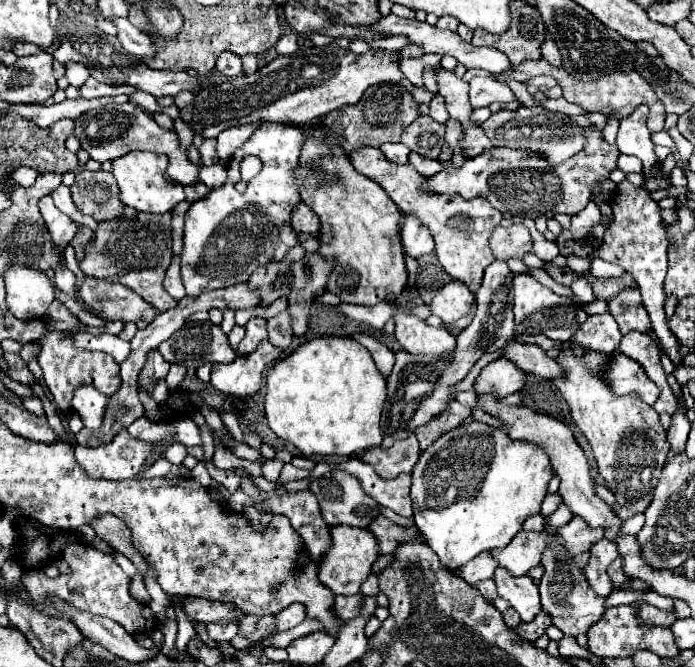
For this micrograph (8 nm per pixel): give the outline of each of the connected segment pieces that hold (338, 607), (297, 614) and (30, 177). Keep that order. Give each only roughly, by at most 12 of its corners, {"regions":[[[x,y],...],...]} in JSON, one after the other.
{"regions":[[[362,594],[334,596],[332,612],[340,622],[358,614]],[[302,604],[278,612],[276,630],[288,630],[306,618]],[[20,168],[14,178],[14,186],[32,186],[36,170]]]}

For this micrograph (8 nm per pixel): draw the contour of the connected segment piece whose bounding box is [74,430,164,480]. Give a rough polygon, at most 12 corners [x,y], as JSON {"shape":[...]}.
{"shape":[[122,430],[112,442],[76,446],[96,480],[136,478],[158,446]]}

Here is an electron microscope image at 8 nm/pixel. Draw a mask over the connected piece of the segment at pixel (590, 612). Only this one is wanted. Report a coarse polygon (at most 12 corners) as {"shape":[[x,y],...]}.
{"shape":[[544,552],[542,608],[566,636],[604,614],[576,562]]}

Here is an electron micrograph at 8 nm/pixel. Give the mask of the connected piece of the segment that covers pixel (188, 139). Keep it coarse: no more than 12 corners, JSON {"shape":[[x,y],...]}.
{"shape":[[180,117],[174,120],[174,128],[182,146],[189,148],[194,133]]}

